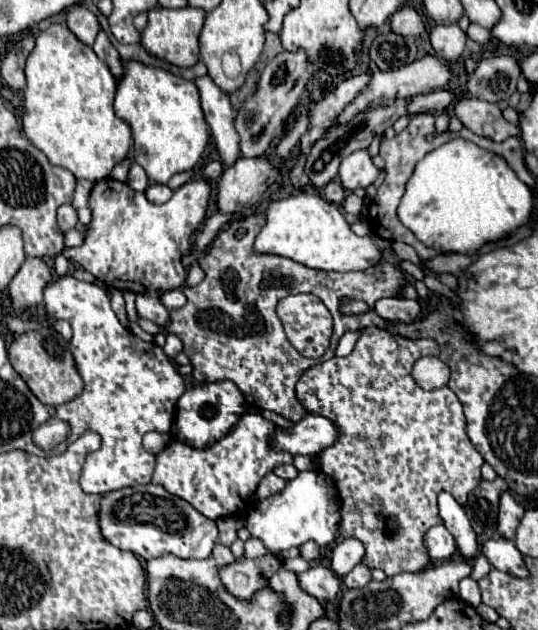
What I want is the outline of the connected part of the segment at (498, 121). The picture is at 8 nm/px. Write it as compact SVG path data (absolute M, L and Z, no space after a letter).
M459 97L453 103L453 113L467 129L497 143L505 141L507 137L519 135L519 127L505 121L501 109L495 103L479 101L475 97Z

